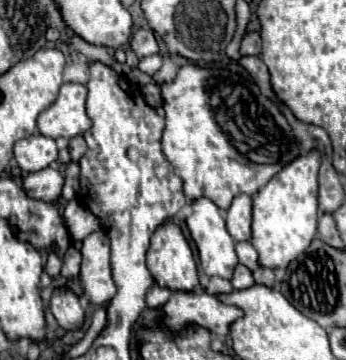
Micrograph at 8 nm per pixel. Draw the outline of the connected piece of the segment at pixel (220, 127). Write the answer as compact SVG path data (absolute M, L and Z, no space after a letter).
M188 62L188 64L184 64L184 66L178 70L176 78L174 78L170 84L168 84L168 82L160 84L160 94L162 94L162 108L164 108L164 112L166 112L166 116L164 116L166 126L164 126L164 134L162 134L162 152L164 152L166 160L170 162L170 166L174 168L174 172L182 178L182 182L184 182L184 186L182 186L182 188L184 188L184 194L186 194L186 198L190 198L190 200L196 200L196 198L200 198L200 196L206 196L206 198L210 198L218 208L228 210L228 206L230 206L230 202L232 202L234 196L238 196L238 194L254 196L272 176L276 176L286 164L290 164L292 160L296 160L296 158L300 156L300 148L298 148L296 136L294 136L294 132L292 132L286 116L280 112L280 106L278 106L274 100L270 100L268 96L262 96L260 88L254 84L254 80L250 78L250 74L248 74L242 66L238 66L238 64L236 64L236 68L232 68L232 66L226 66L226 68L224 68L224 66L196 66L196 64Z

